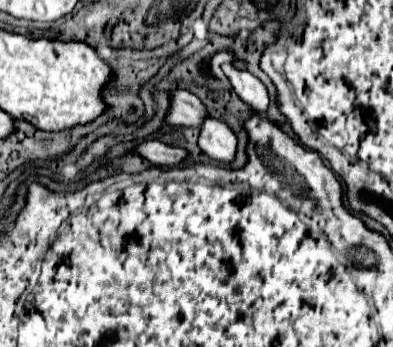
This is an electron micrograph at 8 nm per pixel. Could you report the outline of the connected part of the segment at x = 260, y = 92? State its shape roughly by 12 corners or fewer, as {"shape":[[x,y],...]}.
{"shape":[[222,66],[234,92],[256,112],[266,112],[266,86],[250,72]]}

